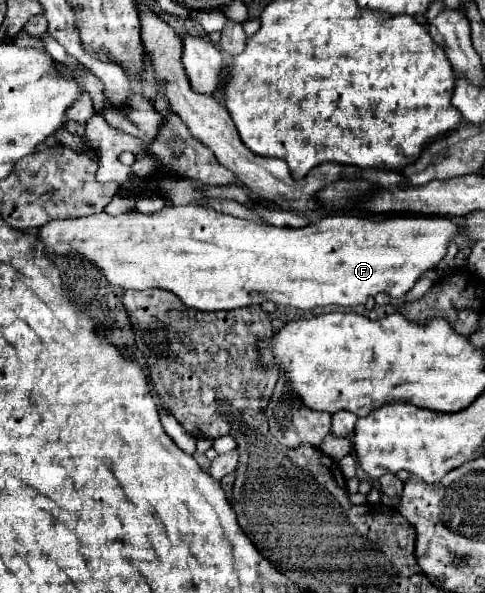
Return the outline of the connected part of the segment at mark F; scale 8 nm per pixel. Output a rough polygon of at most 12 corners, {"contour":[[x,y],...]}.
{"contour":[[212,207],[50,221],[38,241],[198,311],[402,299],[442,217],[302,229]]}

